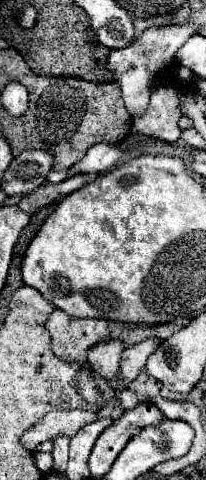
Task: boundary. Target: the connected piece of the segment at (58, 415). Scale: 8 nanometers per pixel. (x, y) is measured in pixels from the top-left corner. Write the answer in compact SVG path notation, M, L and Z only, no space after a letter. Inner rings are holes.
M56 409L44 415L42 421L32 425L28 431L22 435L22 445L32 451L38 443L44 443L56 435L66 435L74 437L84 425L92 423L98 419L96 411L88 409Z

